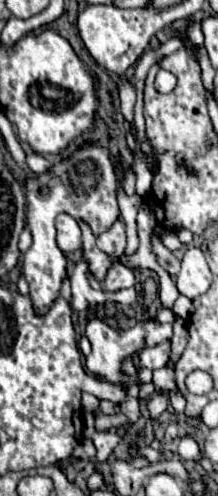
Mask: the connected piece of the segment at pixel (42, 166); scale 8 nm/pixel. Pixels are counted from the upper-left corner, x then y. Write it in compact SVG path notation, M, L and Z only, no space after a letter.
M27 151L27 165L31 167L31 171L35 173L49 173L53 169L53 163L49 163L45 157Z

